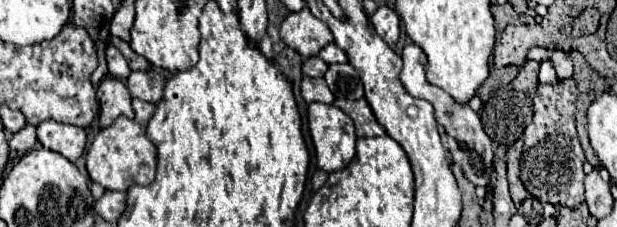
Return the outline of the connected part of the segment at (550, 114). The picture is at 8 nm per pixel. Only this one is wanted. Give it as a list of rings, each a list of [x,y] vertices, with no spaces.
[[[559,79],[557,85],[537,85],[533,97],[533,121],[523,133],[521,181],[525,189],[541,203],[577,207],[583,201],[583,163],[585,155],[575,131],[575,97],[573,79]]]

